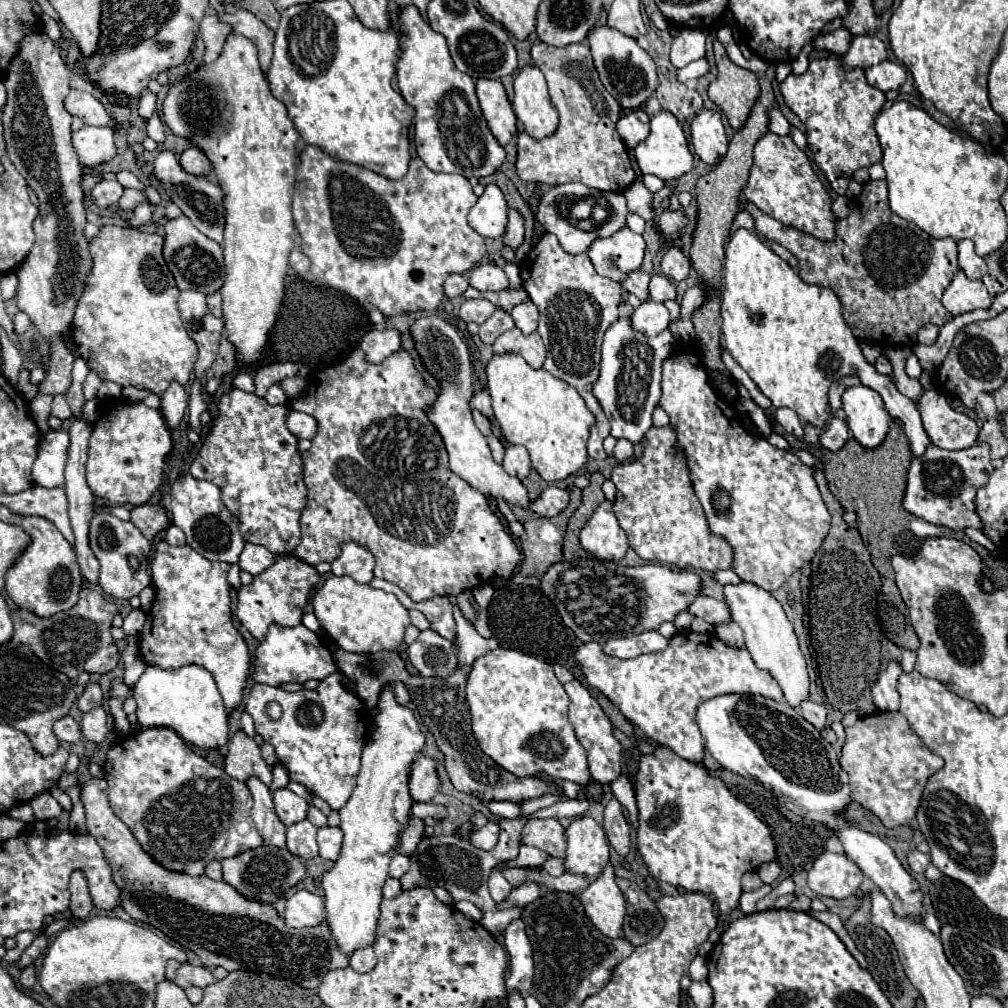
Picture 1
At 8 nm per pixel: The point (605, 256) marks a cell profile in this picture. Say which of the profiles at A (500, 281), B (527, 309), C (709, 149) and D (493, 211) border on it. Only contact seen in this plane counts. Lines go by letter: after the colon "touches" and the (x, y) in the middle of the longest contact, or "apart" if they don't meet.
A: apart
B: apart
C: apart
D: apart

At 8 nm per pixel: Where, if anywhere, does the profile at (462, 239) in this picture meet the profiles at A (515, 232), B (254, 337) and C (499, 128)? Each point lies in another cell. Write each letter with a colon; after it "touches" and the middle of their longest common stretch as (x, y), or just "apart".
A: apart
B: touches (292, 199)
C: apart

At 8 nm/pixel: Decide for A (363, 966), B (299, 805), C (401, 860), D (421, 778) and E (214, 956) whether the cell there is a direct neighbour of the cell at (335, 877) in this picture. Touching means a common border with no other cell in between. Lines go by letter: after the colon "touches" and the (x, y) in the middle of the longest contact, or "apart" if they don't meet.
A: touches (360, 947)
B: apart
C: touches (389, 863)
D: touches (408, 780)
E: touches (334, 938)

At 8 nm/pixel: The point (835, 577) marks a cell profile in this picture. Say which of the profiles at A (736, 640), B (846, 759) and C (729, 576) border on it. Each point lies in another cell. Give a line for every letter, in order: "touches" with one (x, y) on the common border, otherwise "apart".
A: apart
B: touches (869, 714)
C: apart

